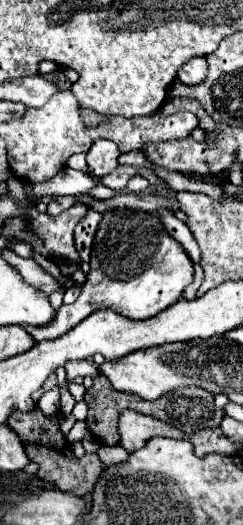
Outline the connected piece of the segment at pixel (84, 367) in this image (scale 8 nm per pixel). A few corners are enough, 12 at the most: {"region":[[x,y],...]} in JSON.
{"region":[[89,360],[67,364],[67,380],[75,376],[99,376],[95,364]]}

